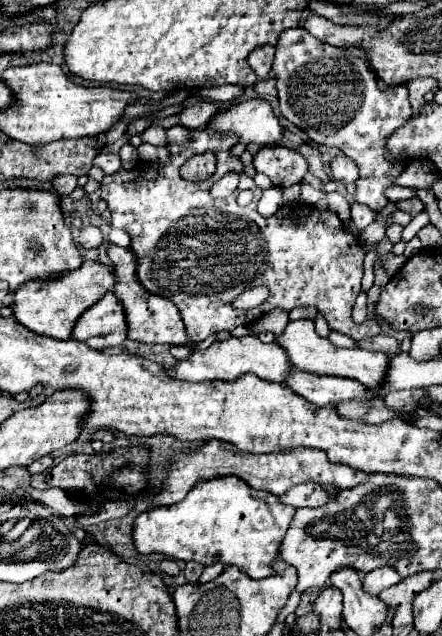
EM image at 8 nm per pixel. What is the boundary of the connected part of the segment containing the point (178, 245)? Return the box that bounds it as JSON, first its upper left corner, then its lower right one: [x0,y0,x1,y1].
[101,131,383,341]

